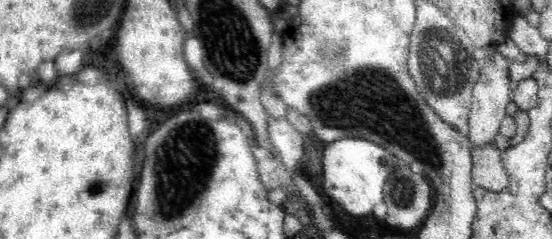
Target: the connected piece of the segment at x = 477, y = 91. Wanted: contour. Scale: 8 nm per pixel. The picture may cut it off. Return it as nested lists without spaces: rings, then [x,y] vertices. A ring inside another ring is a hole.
[[[495,50],[495,56],[487,60],[489,64],[481,64],[481,76],[475,82],[473,88],[473,108],[471,108],[471,118],[469,118],[469,142],[471,148],[475,146],[483,146],[483,144],[491,144],[495,142],[497,134],[501,134],[501,122],[507,118],[507,106],[509,106],[509,98],[513,94],[511,86],[513,82],[509,80],[509,58],[505,58],[499,50]]]

